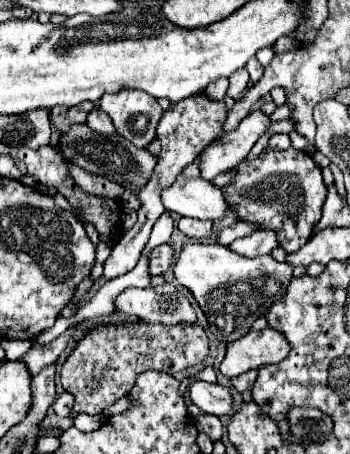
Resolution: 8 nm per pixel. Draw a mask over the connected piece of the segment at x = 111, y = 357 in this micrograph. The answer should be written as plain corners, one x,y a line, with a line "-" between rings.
119,323
119,325
99,325
91,327
85,337
75,345
75,349
67,355
63,367
61,367
61,385
67,393
75,397
75,405
71,407
71,417
77,417
81,413
87,415
99,415
109,405
113,405
117,399
125,397
131,387
135,385
135,379
145,371
165,371
169,375
175,375
195,363
201,363
209,353
207,345
207,333
199,323
195,325
171,325
165,327
161,323

